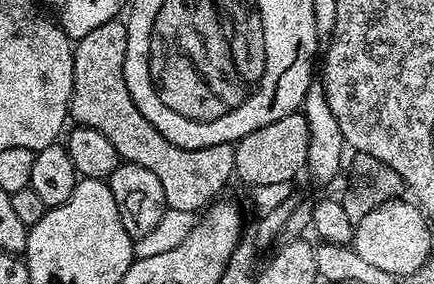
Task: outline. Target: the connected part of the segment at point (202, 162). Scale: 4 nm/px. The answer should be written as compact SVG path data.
M119 17L105 21L105 25L78 39L74 44L70 118L80 127L97 129L97 133L102 133L112 143L113 149L117 149L122 162L150 169L161 180L168 208L202 212L222 196L219 194L236 174L236 144L185 149L173 145L173 141L165 141L165 137L161 137L161 133L141 117L141 109L137 109L133 97L129 97L129 85L125 85L126 48L127 25Z

